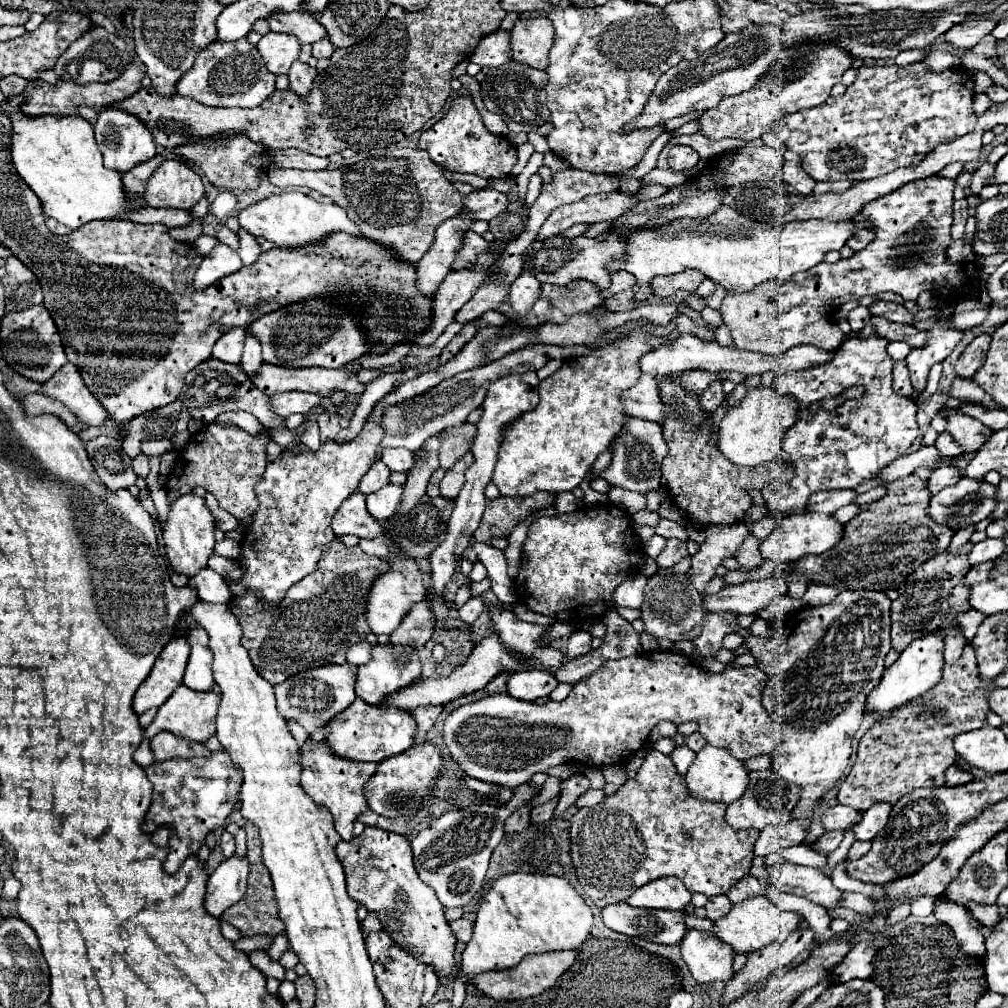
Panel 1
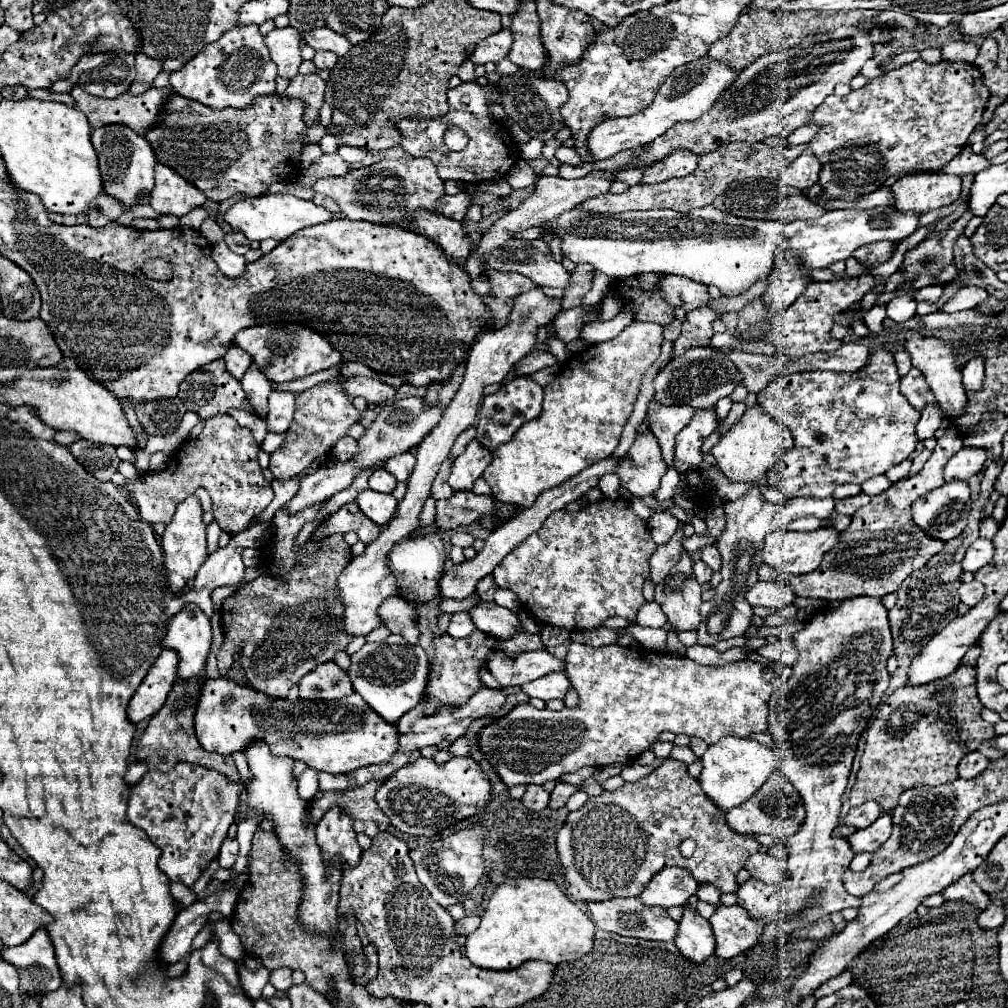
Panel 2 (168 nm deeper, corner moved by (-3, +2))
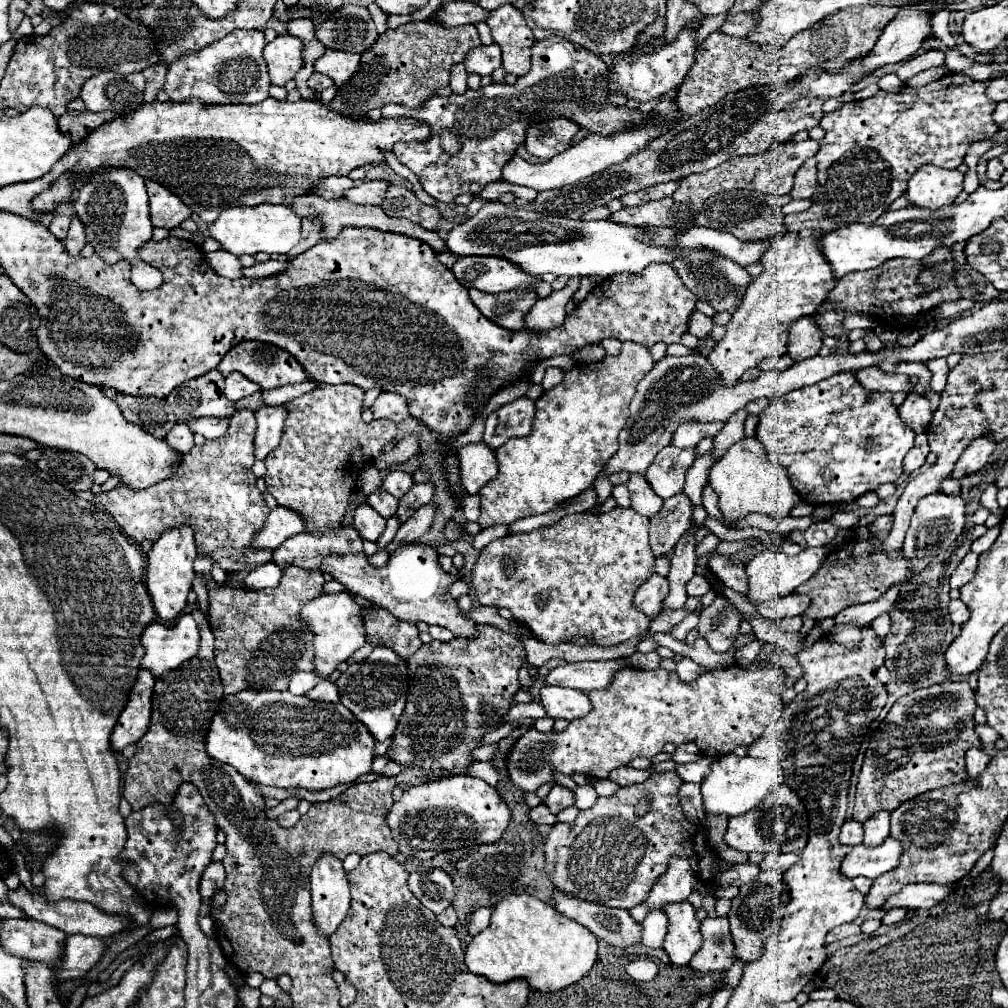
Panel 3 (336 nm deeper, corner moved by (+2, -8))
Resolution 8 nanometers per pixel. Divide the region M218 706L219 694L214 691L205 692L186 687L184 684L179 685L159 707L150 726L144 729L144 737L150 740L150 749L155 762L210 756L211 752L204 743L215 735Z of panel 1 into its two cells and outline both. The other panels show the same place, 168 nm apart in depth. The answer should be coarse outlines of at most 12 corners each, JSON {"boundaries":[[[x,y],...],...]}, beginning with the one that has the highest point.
{"boundaries":[[[182,684],[144,737],[161,731],[205,743],[216,732],[219,694]],[[165,731],[149,740],[155,762],[211,755],[203,743]]]}

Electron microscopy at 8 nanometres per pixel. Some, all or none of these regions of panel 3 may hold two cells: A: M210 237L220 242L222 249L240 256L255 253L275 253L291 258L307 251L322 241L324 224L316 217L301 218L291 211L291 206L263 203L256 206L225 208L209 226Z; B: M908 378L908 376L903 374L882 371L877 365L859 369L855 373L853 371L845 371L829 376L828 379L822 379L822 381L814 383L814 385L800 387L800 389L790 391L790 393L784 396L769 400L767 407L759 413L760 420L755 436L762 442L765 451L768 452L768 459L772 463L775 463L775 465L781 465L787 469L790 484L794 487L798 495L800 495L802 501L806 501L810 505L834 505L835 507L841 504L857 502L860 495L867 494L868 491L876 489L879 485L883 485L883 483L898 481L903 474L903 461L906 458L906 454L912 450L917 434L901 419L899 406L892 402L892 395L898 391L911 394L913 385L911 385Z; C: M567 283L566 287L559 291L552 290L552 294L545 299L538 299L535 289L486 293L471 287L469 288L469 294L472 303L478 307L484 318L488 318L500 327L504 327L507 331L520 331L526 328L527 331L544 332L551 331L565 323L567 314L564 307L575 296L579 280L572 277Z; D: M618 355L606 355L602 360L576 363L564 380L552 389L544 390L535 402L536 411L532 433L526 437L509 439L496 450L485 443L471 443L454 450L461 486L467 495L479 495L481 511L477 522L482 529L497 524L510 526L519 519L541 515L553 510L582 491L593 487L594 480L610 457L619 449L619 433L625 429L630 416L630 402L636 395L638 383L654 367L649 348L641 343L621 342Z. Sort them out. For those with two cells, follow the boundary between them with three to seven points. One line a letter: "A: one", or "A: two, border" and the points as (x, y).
A: two, border (301, 218), (299, 240), (285, 255)
B: two, border (854, 373), (854, 377), (869, 390), (885, 390), (892, 394)
C: two, border (538, 299), (524, 315), (523, 325), (525, 327)
D: two, border (495, 450), (494, 456), (497, 463), (497, 472), (477, 494)

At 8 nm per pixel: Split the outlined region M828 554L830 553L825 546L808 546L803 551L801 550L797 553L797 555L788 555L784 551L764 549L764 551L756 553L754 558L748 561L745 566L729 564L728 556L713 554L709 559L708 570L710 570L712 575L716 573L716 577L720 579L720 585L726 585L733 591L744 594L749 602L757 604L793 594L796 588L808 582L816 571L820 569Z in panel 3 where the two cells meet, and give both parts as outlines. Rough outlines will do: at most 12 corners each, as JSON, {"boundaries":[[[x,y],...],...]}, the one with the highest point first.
{"boundaries":[[[825,546],[770,549],[745,565],[749,602],[793,594],[820,569]],[[713,554],[710,573],[720,585],[747,596],[745,566],[729,564],[728,556]]]}

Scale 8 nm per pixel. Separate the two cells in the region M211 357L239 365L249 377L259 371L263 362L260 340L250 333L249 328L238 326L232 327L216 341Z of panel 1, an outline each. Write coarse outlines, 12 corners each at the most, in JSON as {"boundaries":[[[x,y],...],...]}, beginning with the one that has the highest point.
{"boundaries":[[[232,327],[222,335],[211,357],[241,362],[245,328]],[[245,328],[239,366],[251,377],[262,362],[260,340]]]}

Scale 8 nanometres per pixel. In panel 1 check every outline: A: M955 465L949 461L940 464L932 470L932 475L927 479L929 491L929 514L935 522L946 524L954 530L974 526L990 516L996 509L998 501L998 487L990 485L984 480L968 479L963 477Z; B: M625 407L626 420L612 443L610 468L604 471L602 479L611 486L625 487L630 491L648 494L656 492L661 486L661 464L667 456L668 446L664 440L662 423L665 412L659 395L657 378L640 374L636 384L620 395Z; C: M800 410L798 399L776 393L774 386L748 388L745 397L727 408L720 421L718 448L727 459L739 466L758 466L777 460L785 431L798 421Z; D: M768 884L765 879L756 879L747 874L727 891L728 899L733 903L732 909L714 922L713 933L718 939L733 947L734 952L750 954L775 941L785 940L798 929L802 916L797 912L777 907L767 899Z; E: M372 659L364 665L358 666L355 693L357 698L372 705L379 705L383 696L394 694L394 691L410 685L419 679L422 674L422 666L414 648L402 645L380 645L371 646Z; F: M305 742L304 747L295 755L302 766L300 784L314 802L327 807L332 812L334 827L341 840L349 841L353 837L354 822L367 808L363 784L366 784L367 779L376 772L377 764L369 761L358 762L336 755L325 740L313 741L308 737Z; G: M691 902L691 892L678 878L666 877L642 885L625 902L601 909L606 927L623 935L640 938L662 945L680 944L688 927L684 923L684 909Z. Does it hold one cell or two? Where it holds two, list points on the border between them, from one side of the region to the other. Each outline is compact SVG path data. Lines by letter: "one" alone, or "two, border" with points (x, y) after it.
A: two, border (962, 476), (954, 484), (941, 488), (930, 495)
B: two, border (627, 416), (633, 415), (656, 420), (660, 424)
C: one
D: two, border (766, 896), (757, 894), (733, 904)
E: one
F: one
G: two, border (625, 902), (636, 907), (683, 910)

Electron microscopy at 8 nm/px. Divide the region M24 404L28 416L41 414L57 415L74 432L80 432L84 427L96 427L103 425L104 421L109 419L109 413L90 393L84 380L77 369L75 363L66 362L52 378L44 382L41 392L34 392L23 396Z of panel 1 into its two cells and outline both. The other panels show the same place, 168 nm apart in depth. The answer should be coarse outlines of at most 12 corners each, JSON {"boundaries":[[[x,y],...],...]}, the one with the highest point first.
{"boundaries":[[[66,362],[41,393],[67,405],[83,427],[109,413]],[[41,392],[23,396],[28,416],[53,414],[74,432],[84,428],[67,405]]]}

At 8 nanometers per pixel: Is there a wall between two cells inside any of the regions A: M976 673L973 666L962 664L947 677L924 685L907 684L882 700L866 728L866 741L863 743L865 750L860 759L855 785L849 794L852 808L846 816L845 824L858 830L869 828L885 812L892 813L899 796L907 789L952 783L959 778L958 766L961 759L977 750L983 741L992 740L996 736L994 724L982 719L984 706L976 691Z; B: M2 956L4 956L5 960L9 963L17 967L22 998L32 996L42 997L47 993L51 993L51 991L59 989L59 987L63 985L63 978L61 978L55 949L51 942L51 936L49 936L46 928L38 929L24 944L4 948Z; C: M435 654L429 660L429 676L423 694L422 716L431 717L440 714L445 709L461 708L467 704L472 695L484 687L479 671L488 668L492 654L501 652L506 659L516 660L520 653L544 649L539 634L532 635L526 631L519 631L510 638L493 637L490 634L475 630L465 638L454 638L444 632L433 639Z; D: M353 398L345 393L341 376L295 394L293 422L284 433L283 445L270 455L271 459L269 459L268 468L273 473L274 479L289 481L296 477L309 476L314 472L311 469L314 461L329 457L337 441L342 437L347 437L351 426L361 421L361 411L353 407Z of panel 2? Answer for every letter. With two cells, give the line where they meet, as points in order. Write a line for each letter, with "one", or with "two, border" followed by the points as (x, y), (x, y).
A: two, border (852, 807), (868, 800), (875, 800), (886, 811)
B: one
C: one
D: one

